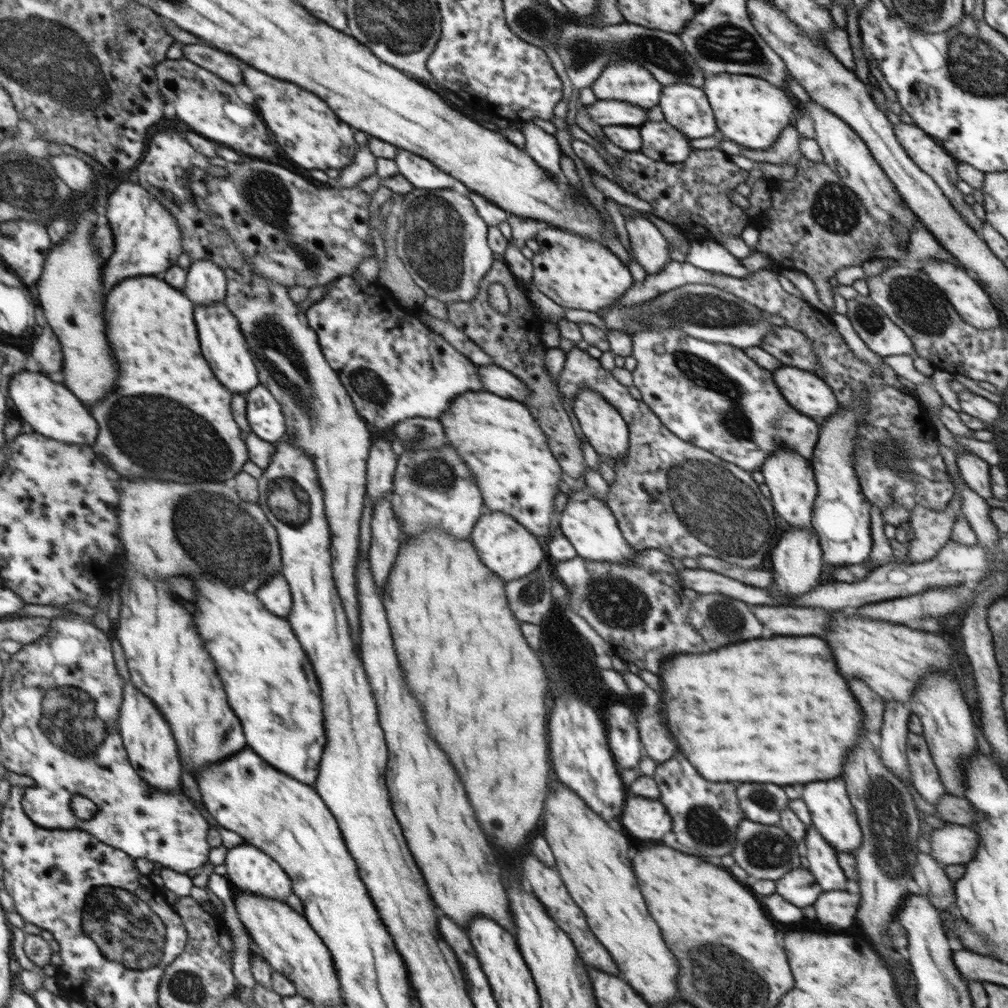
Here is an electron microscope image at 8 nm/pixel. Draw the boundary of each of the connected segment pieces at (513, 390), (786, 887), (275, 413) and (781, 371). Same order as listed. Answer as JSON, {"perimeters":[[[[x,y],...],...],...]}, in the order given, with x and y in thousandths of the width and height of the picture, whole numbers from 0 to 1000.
{"perimeters":[[[[476,362],[474,366],[480,388],[496,392],[498,395],[512,395],[517,400],[525,394],[525,384],[507,369],[494,362]]],[[[798,860],[789,861],[770,874],[770,885],[792,901],[804,899],[817,885],[808,868]]],[[[262,381],[244,391],[244,413],[249,429],[264,438],[274,440],[284,431],[283,415],[278,400]]],[[[780,362],[768,367],[768,377],[778,395],[800,413],[821,414],[832,405],[825,386],[809,370]]]]}

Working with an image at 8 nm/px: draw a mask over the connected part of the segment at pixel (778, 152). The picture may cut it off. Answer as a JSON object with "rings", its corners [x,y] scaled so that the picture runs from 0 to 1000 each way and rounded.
{"rings":[[[788,126],[778,127],[774,131],[774,137],[766,147],[762,149],[744,149],[738,147],[735,154],[746,158],[749,162],[764,162],[777,164],[778,162],[791,163],[796,159],[793,148],[794,133]]]}

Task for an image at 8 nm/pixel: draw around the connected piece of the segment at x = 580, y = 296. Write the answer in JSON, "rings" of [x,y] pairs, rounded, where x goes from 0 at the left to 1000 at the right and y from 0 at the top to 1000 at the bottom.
{"rings":[[[546,226],[534,229],[530,237],[535,242],[535,249],[527,258],[528,280],[542,295],[561,307],[591,310],[613,298],[627,282],[627,274],[615,256],[593,240]]]}

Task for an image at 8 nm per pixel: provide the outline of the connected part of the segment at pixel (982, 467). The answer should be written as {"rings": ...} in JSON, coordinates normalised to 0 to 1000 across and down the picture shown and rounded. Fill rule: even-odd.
{"rings":[[[964,448],[949,451],[949,461],[953,474],[970,492],[977,496],[985,493],[983,485],[982,461]]]}

